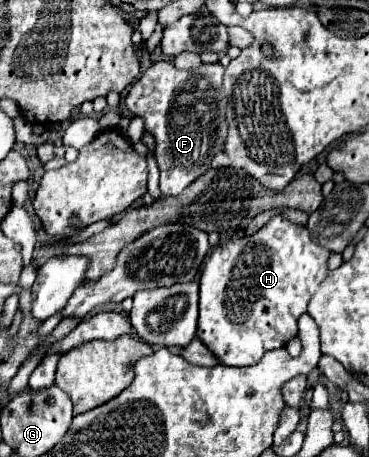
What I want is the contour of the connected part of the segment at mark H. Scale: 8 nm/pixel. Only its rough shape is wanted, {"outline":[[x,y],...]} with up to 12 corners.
{"outline":[[274,215],[200,273],[198,339],[222,365],[284,347],[330,251]]}

